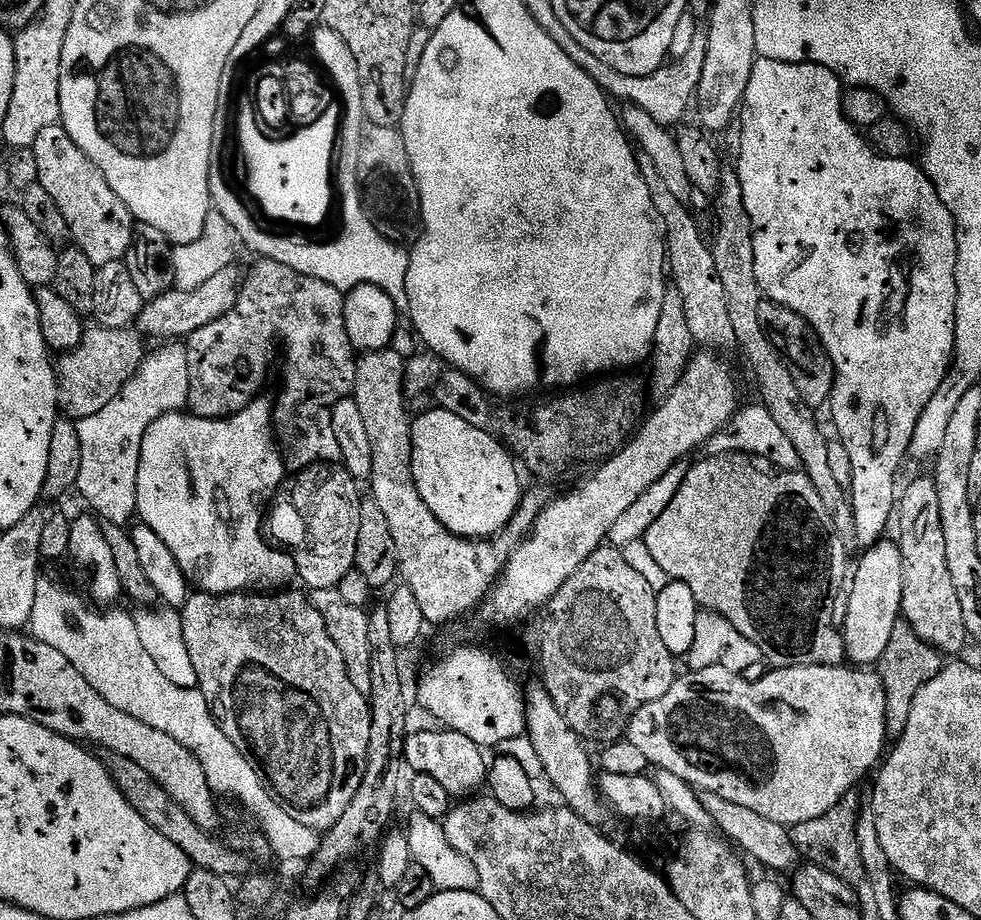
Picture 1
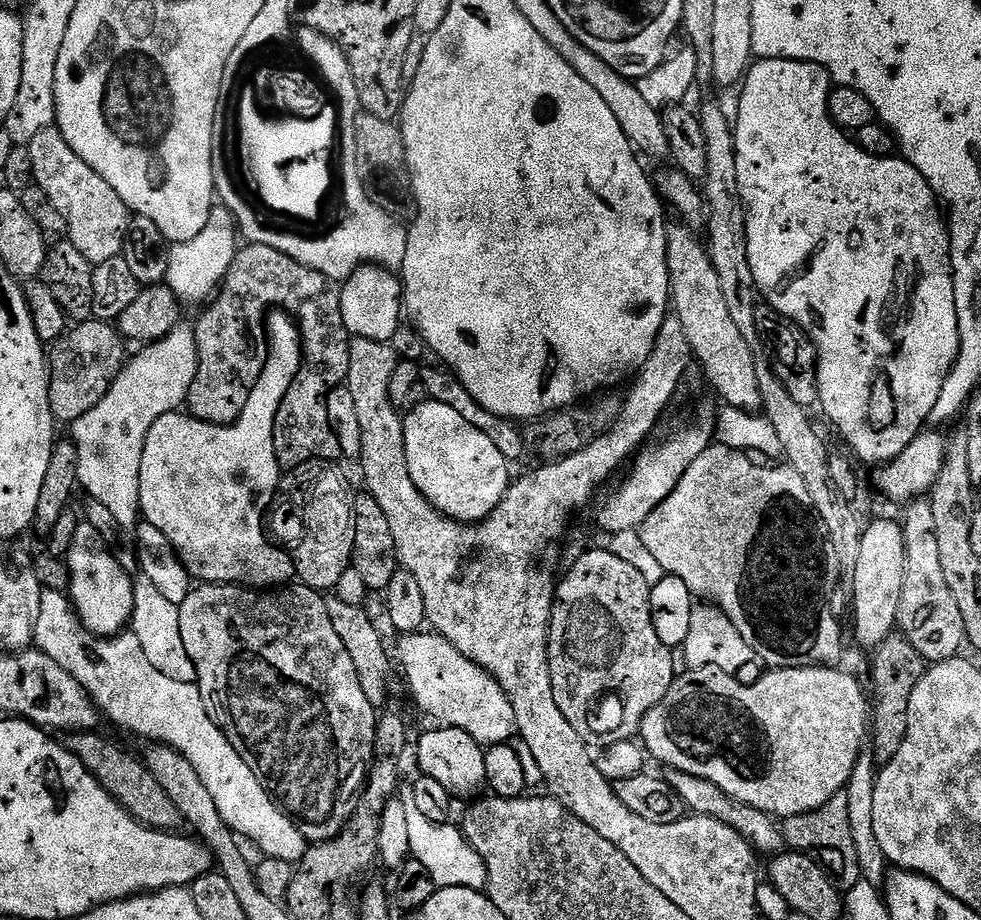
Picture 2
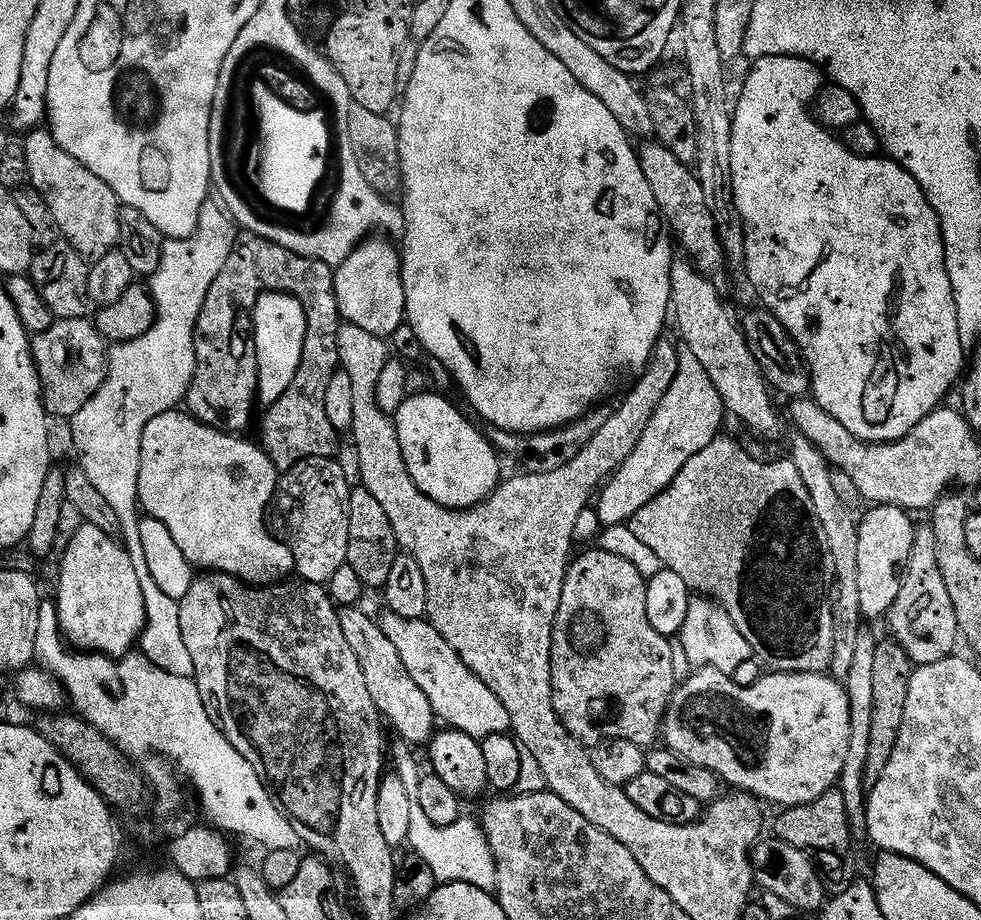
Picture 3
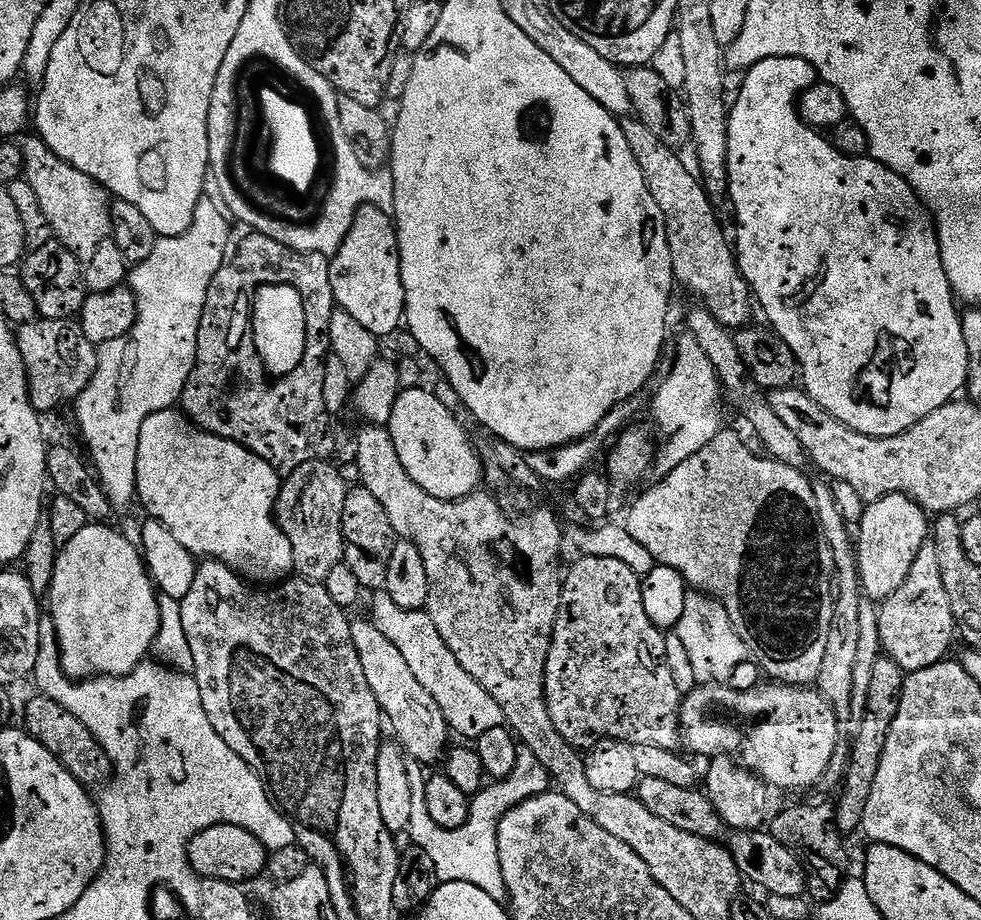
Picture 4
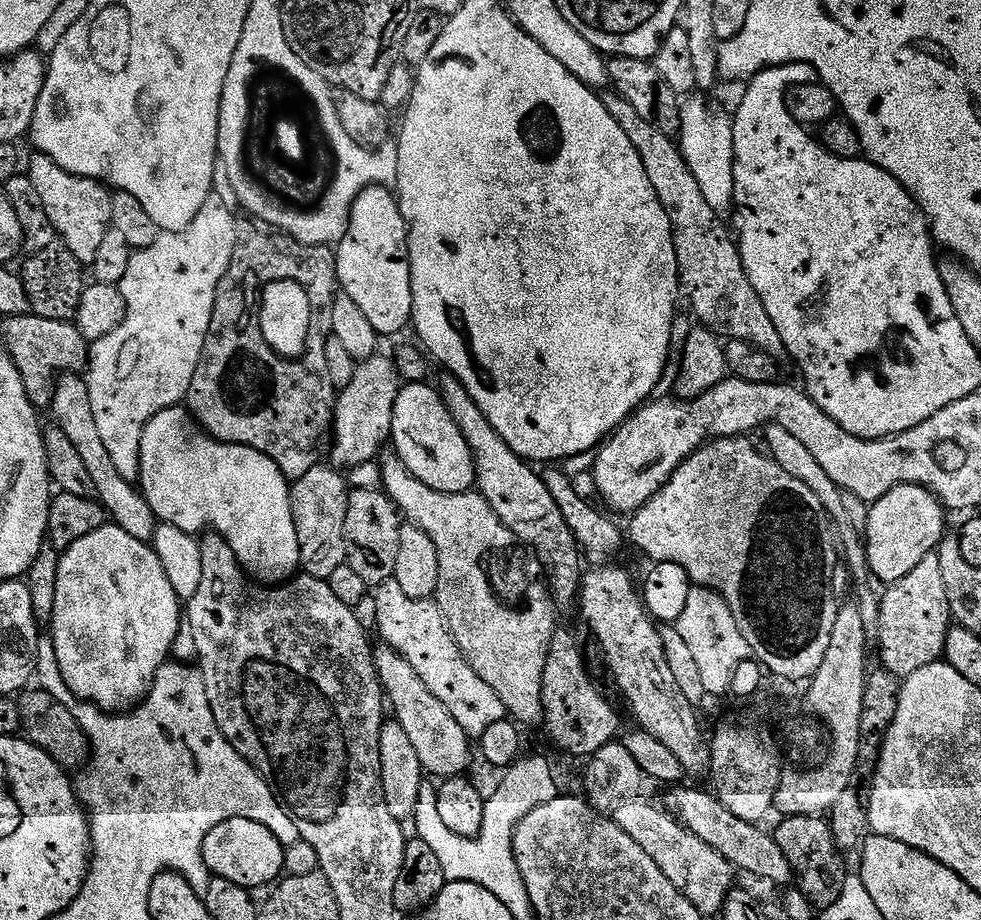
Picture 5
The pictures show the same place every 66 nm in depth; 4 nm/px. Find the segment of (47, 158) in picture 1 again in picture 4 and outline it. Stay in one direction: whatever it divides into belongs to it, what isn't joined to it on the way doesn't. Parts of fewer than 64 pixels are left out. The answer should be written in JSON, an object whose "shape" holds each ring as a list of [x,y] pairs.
{"shape":[[[32,134],[28,141],[23,141],[22,147],[26,158],[24,179],[30,182],[34,194],[38,194],[38,203],[41,204],[46,219],[50,222],[53,237],[70,249],[81,262],[92,260],[102,245],[109,243],[112,235],[112,200],[108,189],[94,178],[82,174],[82,170],[74,170],[70,162],[62,162],[62,158],[58,158],[58,154],[54,154],[54,150],[46,146],[46,142],[39,134]]]}

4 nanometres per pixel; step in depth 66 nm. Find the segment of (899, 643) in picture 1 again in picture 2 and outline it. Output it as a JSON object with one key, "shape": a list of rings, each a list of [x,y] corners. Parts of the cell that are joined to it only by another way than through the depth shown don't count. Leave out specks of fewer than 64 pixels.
{"shape":[[[896,630],[883,640],[871,653],[872,656],[872,688],[870,684],[870,751],[876,758],[877,765],[888,764],[898,749],[902,747],[902,738],[906,738],[908,711],[910,710],[910,694],[914,694],[914,686],[924,676],[926,661],[914,646]]]}

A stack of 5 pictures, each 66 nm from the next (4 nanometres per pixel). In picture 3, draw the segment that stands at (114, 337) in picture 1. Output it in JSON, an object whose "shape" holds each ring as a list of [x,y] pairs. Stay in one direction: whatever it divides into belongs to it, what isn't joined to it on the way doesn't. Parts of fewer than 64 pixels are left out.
{"shape":[[[91,319],[56,320],[50,330],[32,340],[32,357],[44,395],[44,408],[49,417],[71,418],[98,394],[108,373],[109,341],[97,330]]]}

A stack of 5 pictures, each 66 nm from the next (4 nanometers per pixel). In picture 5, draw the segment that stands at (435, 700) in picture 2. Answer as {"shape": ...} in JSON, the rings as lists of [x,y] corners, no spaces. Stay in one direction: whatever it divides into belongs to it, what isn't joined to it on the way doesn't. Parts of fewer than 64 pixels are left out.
{"shape":[[[393,578],[375,589],[378,618],[376,628],[384,635],[383,643],[393,648],[426,682],[430,694],[450,710],[454,722],[462,726],[464,733],[469,738],[479,738],[488,726],[505,719],[506,713],[498,694],[474,674],[470,662],[462,654],[462,650],[454,642],[452,631],[444,621],[444,615],[435,599],[415,600],[406,598],[402,594],[402,586]]]}

